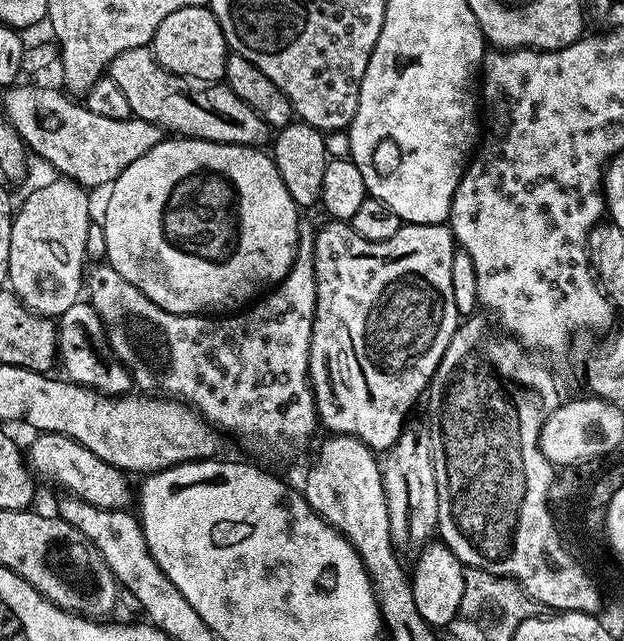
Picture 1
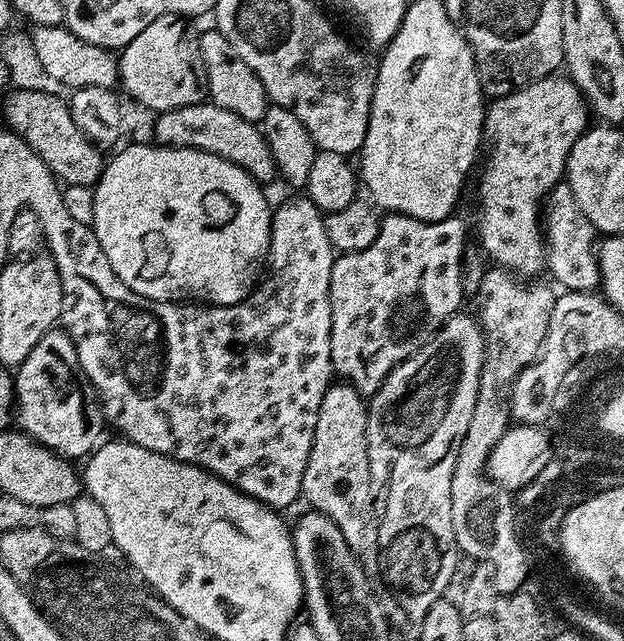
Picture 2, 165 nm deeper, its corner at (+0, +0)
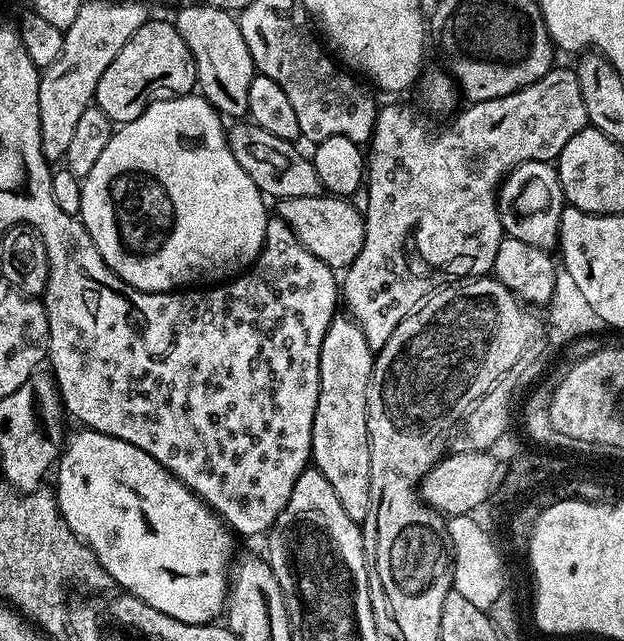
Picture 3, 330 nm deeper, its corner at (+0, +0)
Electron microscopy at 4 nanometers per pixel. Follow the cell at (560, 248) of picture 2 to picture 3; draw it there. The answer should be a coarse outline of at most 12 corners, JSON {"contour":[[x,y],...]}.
{"contour":[[522,162],[496,202],[508,236],[557,247],[566,206],[560,176]]}

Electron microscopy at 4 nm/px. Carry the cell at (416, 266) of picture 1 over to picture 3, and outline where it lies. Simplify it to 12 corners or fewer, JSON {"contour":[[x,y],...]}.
{"contour":[[571,67],[440,133],[376,113],[364,241],[342,276],[373,350],[487,276],[522,162],[584,128]]}

